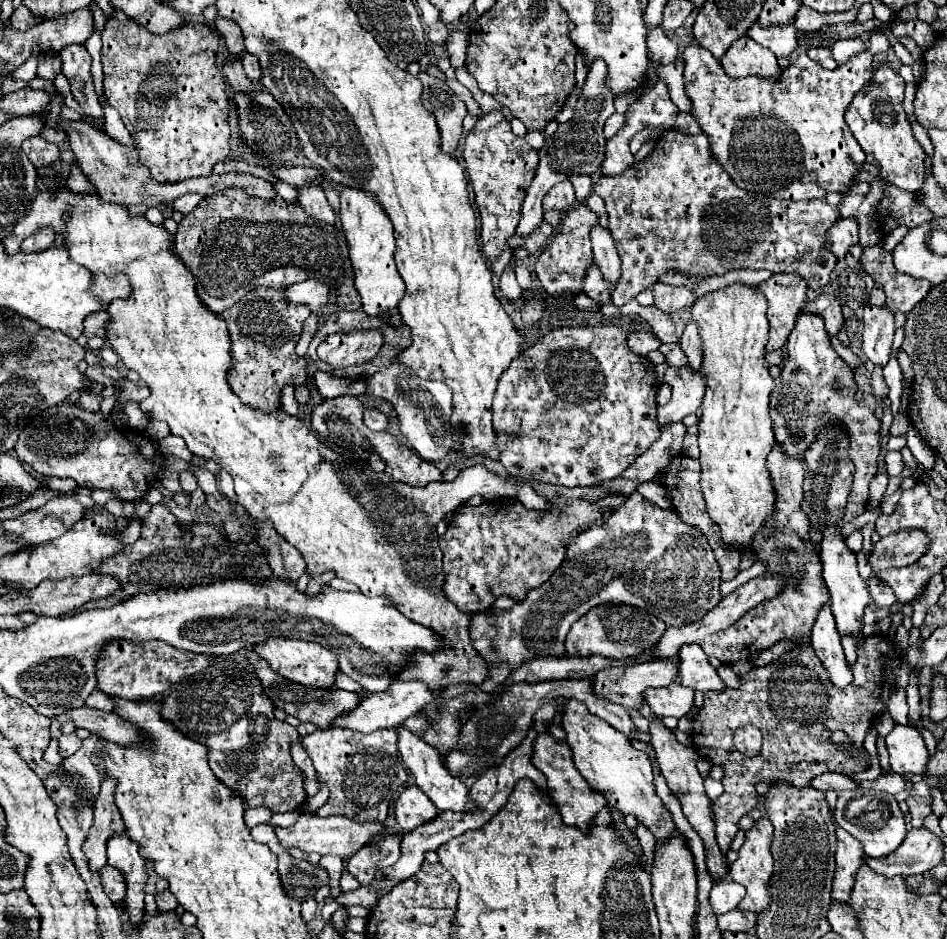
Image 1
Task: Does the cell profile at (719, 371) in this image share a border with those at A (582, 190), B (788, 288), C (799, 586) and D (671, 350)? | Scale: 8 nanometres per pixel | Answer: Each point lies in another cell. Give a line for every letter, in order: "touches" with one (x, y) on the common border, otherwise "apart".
A: apart
B: touches (766, 315)
C: touches (773, 497)
D: apart

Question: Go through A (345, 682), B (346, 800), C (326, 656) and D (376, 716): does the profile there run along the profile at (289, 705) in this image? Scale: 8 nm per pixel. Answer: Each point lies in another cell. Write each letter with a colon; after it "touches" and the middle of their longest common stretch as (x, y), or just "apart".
A: touches (348, 690)
B: touches (324, 729)
C: touches (285, 677)
D: touches (344, 712)

